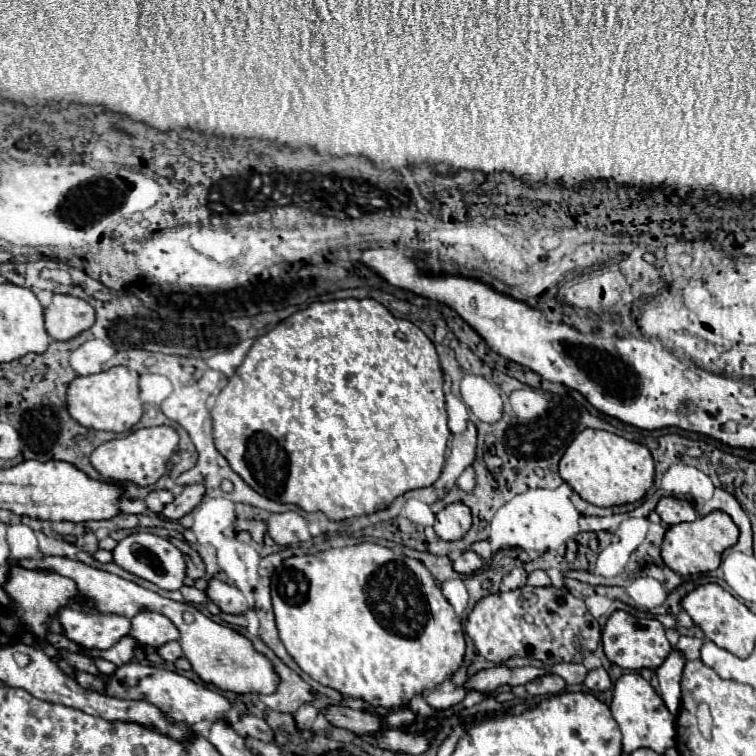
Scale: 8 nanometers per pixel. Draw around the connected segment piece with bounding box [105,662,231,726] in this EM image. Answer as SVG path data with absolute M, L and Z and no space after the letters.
M129 662L129 664L119 666L115 676L109 678L109 682L105 686L105 694L115 696L115 698L151 702L157 708L161 708L165 712L165 716L169 716L177 722L189 724L189 726L201 722L201 720L211 720L211 722L221 720L231 710L231 702L225 696L221 696L219 692L213 692L177 672L171 672L165 668L155 668L147 662Z

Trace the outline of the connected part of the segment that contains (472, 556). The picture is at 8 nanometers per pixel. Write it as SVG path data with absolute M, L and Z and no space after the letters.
M471 550L463 552L463 554L453 562L453 568L455 568L459 574L465 574L465 576L475 574L477 570L481 570L481 566L483 566L481 558L479 558L475 552L471 552Z

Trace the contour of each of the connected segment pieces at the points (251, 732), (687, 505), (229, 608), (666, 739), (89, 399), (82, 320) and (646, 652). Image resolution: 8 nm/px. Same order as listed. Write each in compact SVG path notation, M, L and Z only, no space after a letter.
M243 716L239 720L231 720L229 724L239 736L253 736L253 738L263 740L263 742L273 742L273 732L263 718Z
M673 496L661 498L655 512L661 516L661 520L669 526L673 524L681 524L681 522L693 522L697 520L697 512L693 508L693 504L689 500L679 500Z
M209 580L207 596L225 614L245 614L249 610L245 596L235 586L229 586L221 580Z
M623 674L615 682L611 712L623 734L623 754L631 754L635 748L651 748L657 754L665 754L675 746L675 718L641 674Z
M115 366L107 372L77 376L67 390L67 408L73 420L77 420L85 428L95 428L103 432L119 432L127 434L143 416L143 404L139 400L139 374L125 368Z
M55 294L53 296L53 304L49 308L45 308L45 328L47 328L47 334L53 340L61 340L61 342L71 340L71 338L79 336L81 332L89 330L93 324L95 324L95 310L93 310L91 304L87 304L81 298L65 296L65 294Z
M613 612L603 630L603 650L611 662L615 662L625 670L637 672L637 670L649 668L655 672L657 666L661 666L661 662L665 662L665 658L669 656L671 644L665 638L665 628L659 620L631 616L627 612Z

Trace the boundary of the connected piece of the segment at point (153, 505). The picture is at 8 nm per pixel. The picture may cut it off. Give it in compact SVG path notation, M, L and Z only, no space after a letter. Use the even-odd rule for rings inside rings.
M153 490L153 492L149 492L149 496L145 498L145 504L147 504L147 510L149 510L149 512L159 514L171 500L173 500L171 492L167 492L167 490Z

